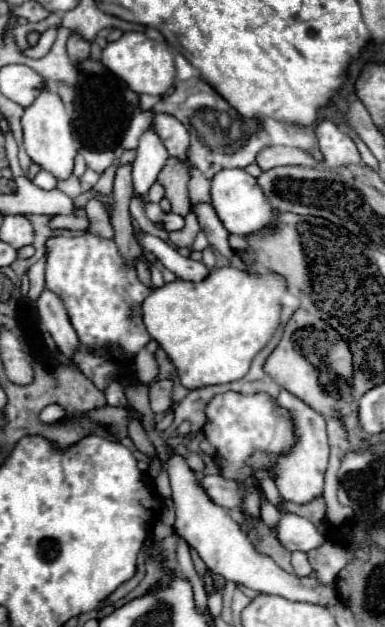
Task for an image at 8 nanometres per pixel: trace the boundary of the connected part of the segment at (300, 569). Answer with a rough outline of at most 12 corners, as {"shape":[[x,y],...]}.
{"shape":[[292,553],[294,573],[308,577],[312,573],[306,553]]}

